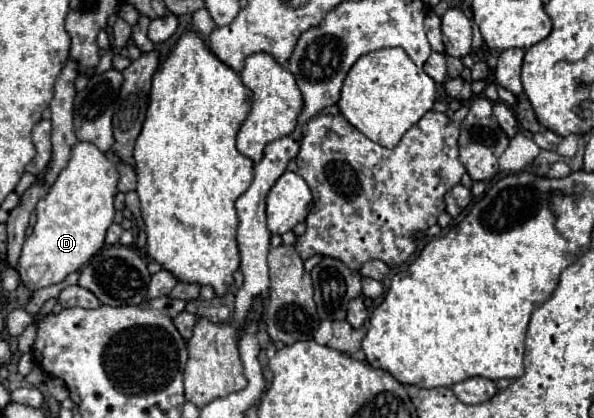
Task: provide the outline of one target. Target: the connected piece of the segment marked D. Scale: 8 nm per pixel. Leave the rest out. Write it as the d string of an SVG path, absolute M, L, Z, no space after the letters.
M90 142L74 144L68 166L58 174L48 194L36 204L38 220L32 236L26 238L18 260L22 284L26 284L30 290L60 284L102 248L106 230L114 220L116 184L118 170L114 160L110 160Z

